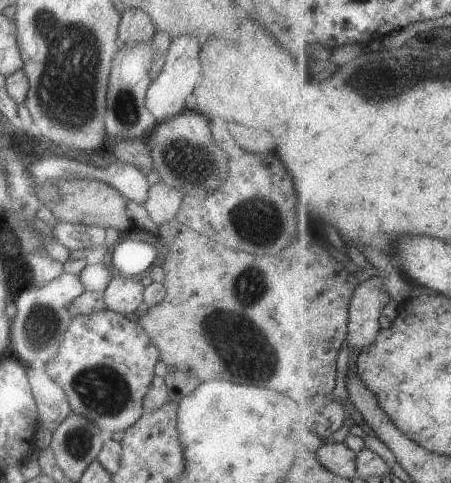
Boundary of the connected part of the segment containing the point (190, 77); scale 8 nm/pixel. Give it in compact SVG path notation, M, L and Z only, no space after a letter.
M180 35L171 40L162 71L151 80L145 93L146 109L152 113L157 123L182 113L186 108L184 105L186 98L192 94L194 87L198 87L201 77L198 49L199 43L192 35Z

